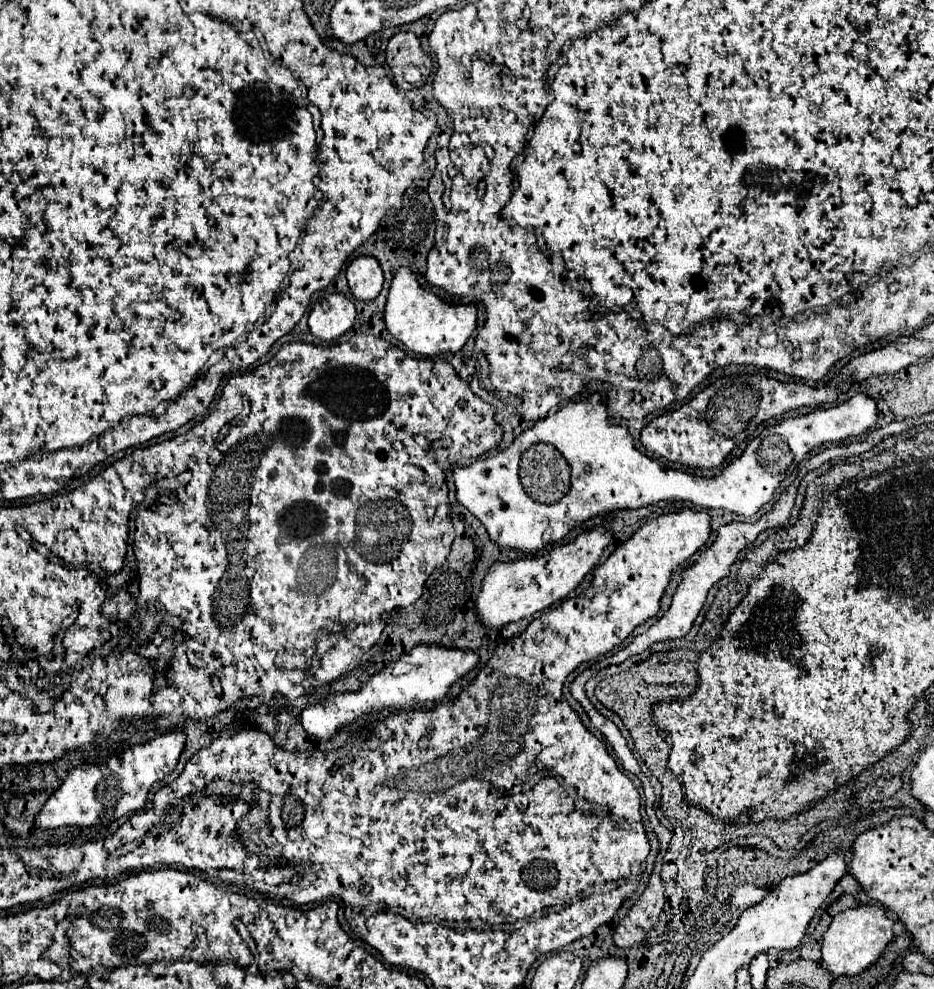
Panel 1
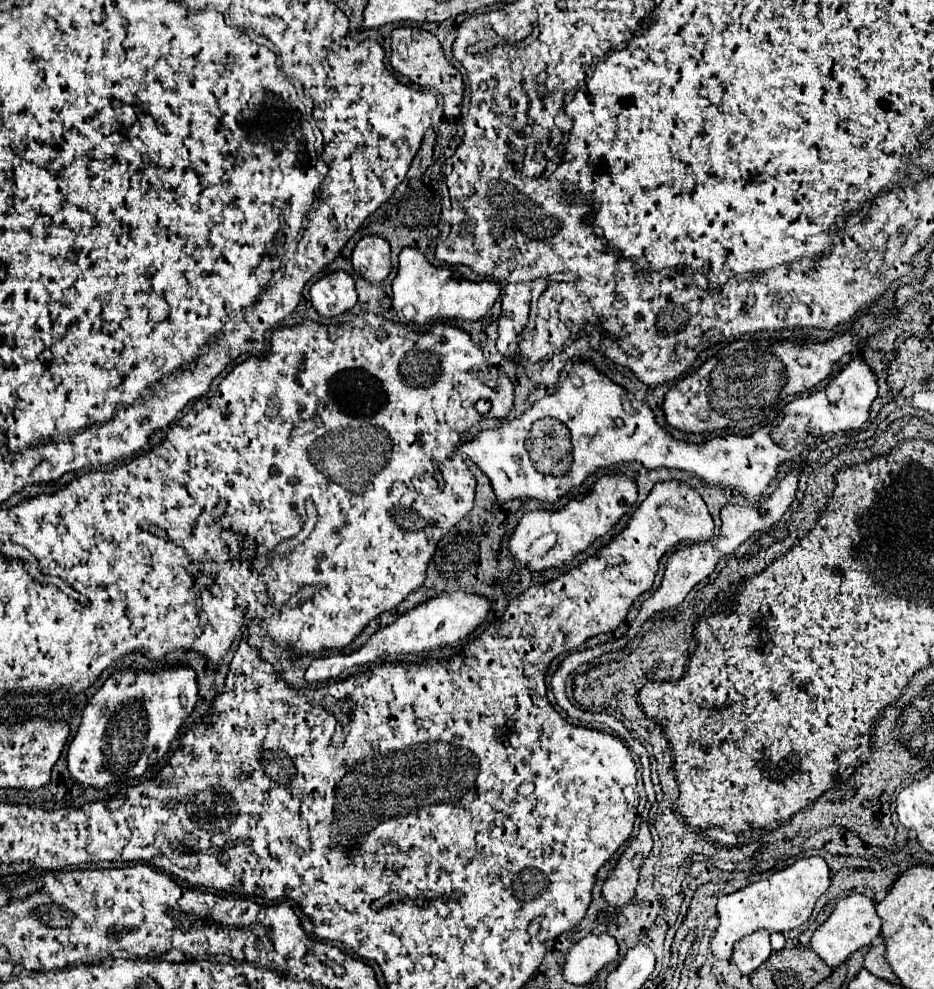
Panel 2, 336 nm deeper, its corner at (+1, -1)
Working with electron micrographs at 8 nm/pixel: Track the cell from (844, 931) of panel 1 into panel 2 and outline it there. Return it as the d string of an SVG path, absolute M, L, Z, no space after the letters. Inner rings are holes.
M850 894L846 898L842 898L836 908L832 910L832 914L828 916L828 920L824 924L820 924L810 940L810 948L830 966L836 968L840 966L852 952L870 946L870 942L880 934L880 926L882 920L878 918L876 910L874 910L874 900L866 898L864 894Z

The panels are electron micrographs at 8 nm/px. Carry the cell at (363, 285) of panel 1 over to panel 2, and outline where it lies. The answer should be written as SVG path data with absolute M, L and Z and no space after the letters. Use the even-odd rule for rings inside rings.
M376 234L364 236L358 240L352 252L354 272L360 274L368 282L382 282L392 266L390 266L390 244Z

